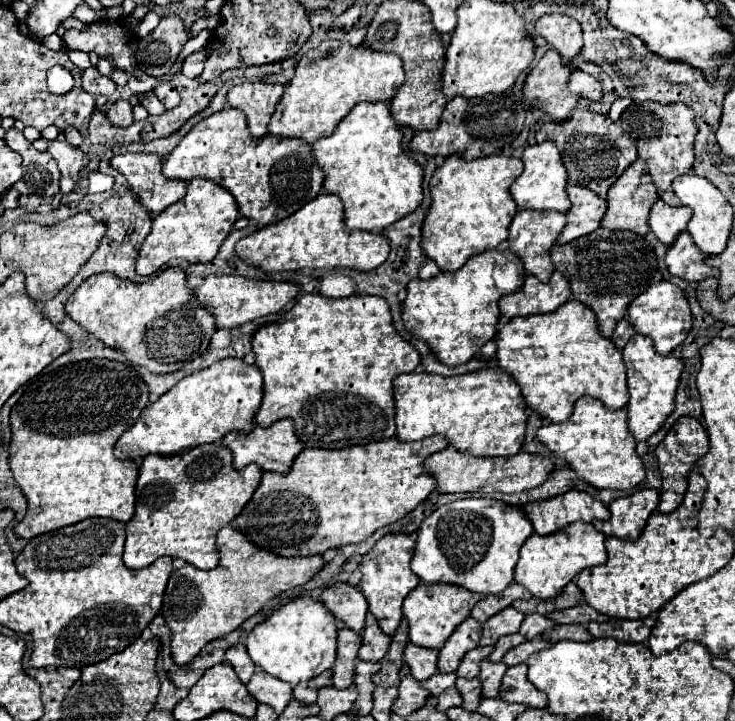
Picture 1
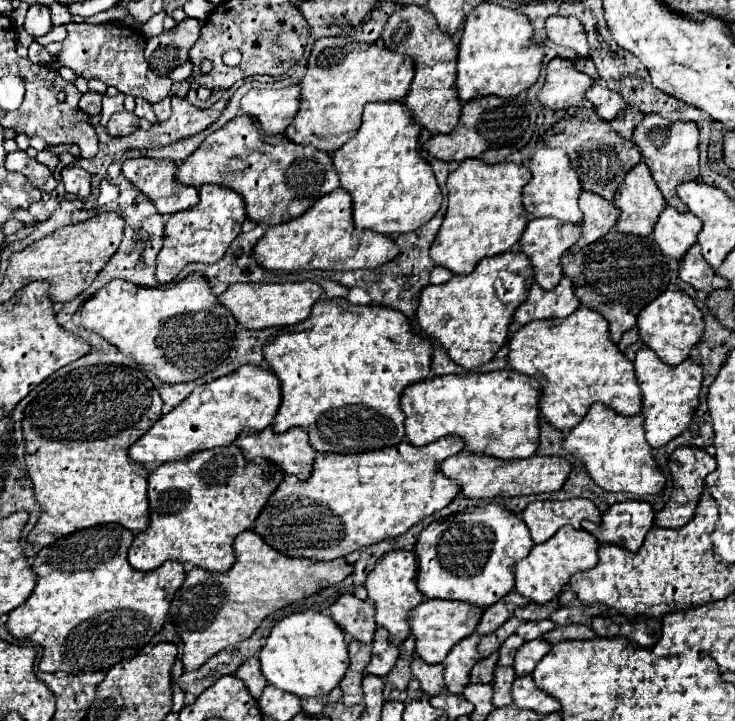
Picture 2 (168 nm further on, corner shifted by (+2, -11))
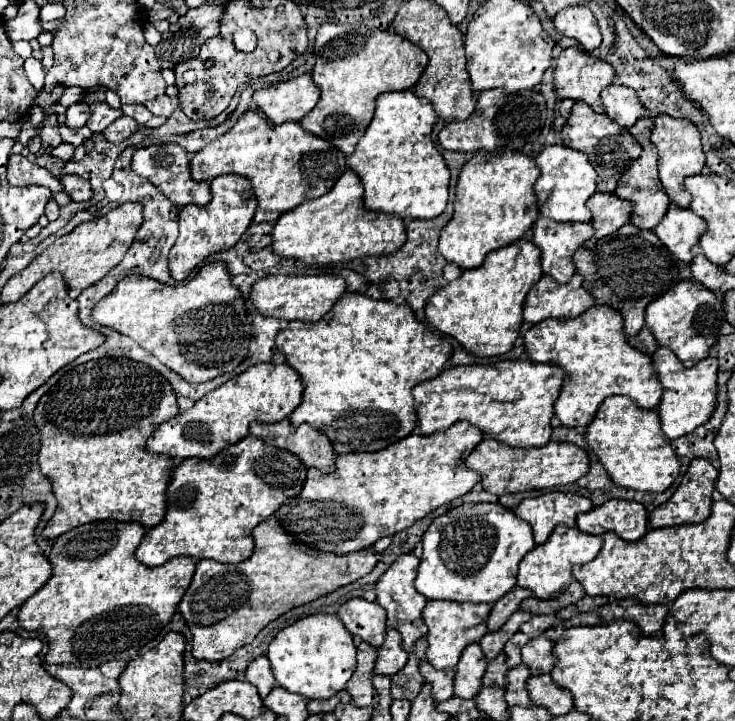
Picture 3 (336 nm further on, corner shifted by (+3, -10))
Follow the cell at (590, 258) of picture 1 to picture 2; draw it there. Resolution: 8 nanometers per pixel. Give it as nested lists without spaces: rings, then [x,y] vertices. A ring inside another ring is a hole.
[[[609,232],[597,242],[585,246],[581,252],[567,252],[561,260],[563,272],[573,280],[573,290],[585,308],[591,308],[605,316],[609,322],[611,340],[617,344],[621,334],[635,326],[637,314],[655,300],[669,286],[667,258],[661,254],[657,244],[649,238],[629,236],[621,232]]]

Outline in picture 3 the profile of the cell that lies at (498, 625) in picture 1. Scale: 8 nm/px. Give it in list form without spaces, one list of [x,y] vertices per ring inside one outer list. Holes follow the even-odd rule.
[[[518,609],[518,611],[514,611],[514,615],[512,615],[498,631],[486,633],[486,635],[480,639],[480,647],[482,647],[484,655],[486,655],[486,659],[488,659],[488,661],[496,659],[496,657],[502,653],[506,641],[508,641],[508,639],[520,629],[520,625],[526,623],[530,617],[532,617],[530,613]]]

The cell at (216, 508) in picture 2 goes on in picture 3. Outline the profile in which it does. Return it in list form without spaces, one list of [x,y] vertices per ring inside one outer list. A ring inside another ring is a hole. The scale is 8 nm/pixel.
[[[248,435],[246,439],[226,447],[212,459],[186,459],[172,471],[172,481],[168,485],[168,511],[160,525],[146,531],[142,537],[136,559],[148,567],[162,565],[172,557],[188,555],[192,559],[214,559],[218,563],[238,563],[246,561],[252,555],[254,541],[252,529],[274,515],[286,499],[292,499],[302,491],[302,483],[306,481],[304,463],[290,451],[280,449],[276,445],[264,443],[256,435]]]

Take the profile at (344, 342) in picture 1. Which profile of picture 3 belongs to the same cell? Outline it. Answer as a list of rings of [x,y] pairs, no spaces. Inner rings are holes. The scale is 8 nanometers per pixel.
[[[344,293],[342,299],[334,305],[334,309],[332,309],[326,317],[322,317],[320,321],[316,321],[316,323],[290,321],[290,323],[286,325],[286,329],[282,329],[282,331],[278,333],[276,345],[278,345],[280,351],[286,353],[288,365],[294,367],[294,369],[300,373],[302,383],[304,383],[304,399],[302,399],[302,403],[296,407],[296,411],[290,415],[292,425],[308,423],[308,425],[324,431],[324,433],[330,437],[330,441],[332,441],[332,445],[334,445],[334,451],[336,451],[338,455],[342,455],[342,453],[352,453],[352,451],[380,451],[380,449],[384,449],[384,447],[388,447],[388,445],[392,445],[392,443],[396,443],[396,441],[400,441],[400,439],[408,437],[408,435],[414,431],[416,423],[418,423],[418,415],[416,415],[416,409],[414,409],[414,397],[412,397],[414,385],[418,385],[418,383],[422,383],[422,381],[428,381],[428,379],[434,379],[434,377],[444,369],[446,361],[452,357],[452,351],[454,351],[454,349],[452,349],[452,343],[448,341],[448,337],[446,337],[444,333],[432,331],[432,329],[428,329],[424,323],[420,323],[408,303],[394,303],[394,301],[388,301],[388,299],[376,301],[376,299],[370,299],[370,297],[362,295],[362,293]]]

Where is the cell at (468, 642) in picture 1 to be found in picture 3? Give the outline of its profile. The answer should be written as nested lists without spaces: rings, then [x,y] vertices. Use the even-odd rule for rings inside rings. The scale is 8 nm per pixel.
[[[468,645],[456,665],[456,697],[474,699],[474,695],[478,695],[478,689],[482,689],[482,675],[486,673],[486,667],[488,659],[484,657],[480,645]]]

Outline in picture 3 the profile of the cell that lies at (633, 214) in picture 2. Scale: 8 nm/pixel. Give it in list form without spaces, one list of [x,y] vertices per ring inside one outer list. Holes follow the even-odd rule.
[[[640,119],[636,125],[630,127],[630,133],[638,139],[638,143],[642,145],[642,155],[630,165],[630,169],[626,169],[622,173],[622,179],[616,187],[616,195],[620,199],[632,201],[634,203],[634,213],[630,217],[630,223],[640,227],[640,229],[654,229],[662,217],[666,215],[668,207],[670,207],[670,199],[666,195],[666,191],[662,191],[662,185],[658,183],[658,171],[656,171],[656,161],[658,161],[658,153],[654,151],[654,145],[650,143],[650,127],[654,127],[652,119]]]

